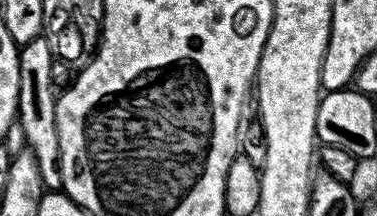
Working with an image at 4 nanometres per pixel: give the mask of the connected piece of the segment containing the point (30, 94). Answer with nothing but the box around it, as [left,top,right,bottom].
[17,37,61,192]

